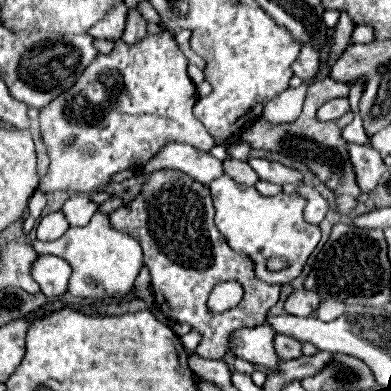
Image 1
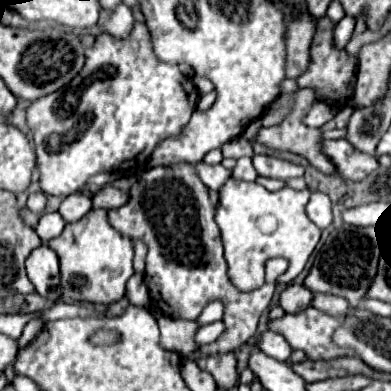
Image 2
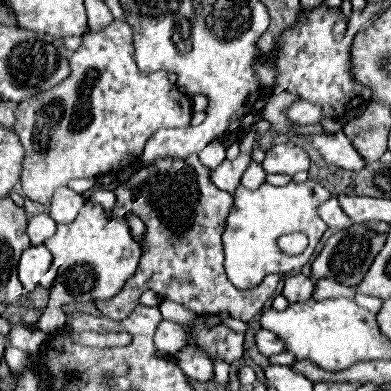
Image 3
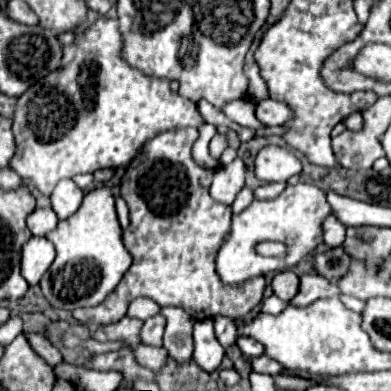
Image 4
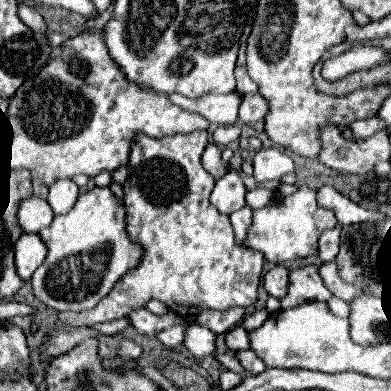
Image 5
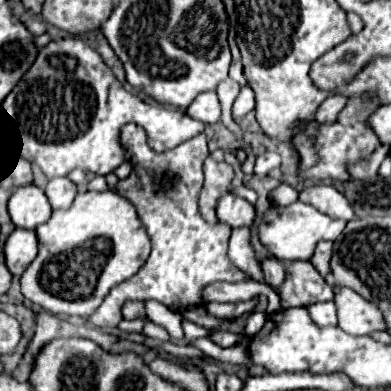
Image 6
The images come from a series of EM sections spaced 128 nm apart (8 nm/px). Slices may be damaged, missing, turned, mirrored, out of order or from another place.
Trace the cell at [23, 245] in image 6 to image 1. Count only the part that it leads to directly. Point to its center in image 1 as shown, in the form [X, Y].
[52, 273]

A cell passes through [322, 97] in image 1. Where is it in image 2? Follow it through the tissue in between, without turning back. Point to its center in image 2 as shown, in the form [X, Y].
[295, 137]

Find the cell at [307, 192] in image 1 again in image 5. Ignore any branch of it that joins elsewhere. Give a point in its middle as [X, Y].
[329, 244]

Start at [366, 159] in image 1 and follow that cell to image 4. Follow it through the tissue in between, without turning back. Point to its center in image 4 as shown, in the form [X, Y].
[291, 54]

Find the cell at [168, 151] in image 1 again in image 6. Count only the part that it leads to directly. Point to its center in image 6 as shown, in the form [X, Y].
[231, 208]

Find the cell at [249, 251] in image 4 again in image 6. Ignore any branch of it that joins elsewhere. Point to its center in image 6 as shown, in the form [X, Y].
[290, 233]

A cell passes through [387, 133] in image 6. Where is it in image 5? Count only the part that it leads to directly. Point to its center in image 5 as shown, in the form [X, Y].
[362, 129]

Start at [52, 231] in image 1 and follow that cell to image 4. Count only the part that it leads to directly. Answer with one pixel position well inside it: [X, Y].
[43, 221]

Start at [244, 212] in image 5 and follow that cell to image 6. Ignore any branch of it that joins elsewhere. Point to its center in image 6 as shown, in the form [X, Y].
[243, 254]

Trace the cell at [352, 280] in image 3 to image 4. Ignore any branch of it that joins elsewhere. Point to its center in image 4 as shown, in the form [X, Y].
[333, 263]

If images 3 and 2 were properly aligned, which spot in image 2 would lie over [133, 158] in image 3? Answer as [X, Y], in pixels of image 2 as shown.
[139, 154]

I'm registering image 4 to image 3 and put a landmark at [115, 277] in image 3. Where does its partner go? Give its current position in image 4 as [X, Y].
[109, 281]

